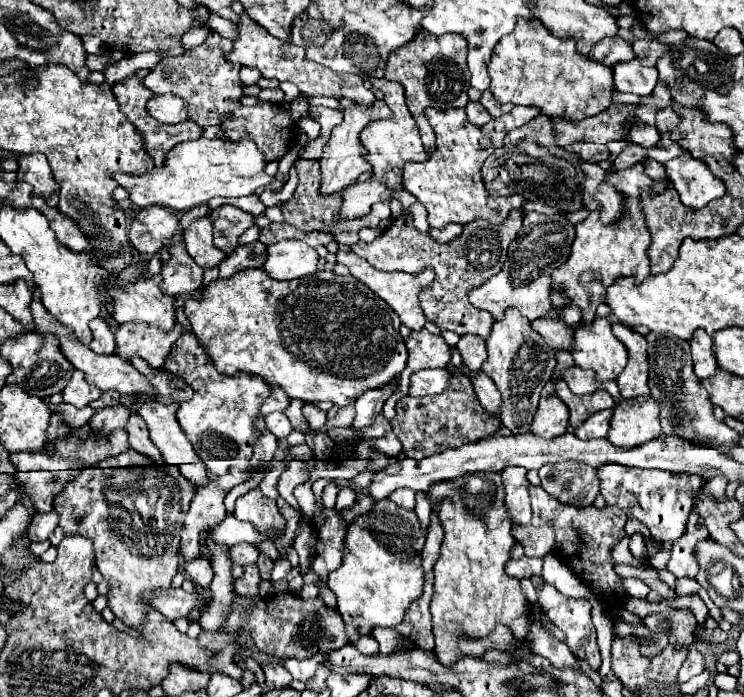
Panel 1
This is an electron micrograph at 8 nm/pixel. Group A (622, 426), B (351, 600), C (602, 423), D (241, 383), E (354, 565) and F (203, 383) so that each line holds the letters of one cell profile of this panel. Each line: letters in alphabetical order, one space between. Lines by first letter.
A
B E
C
D F

